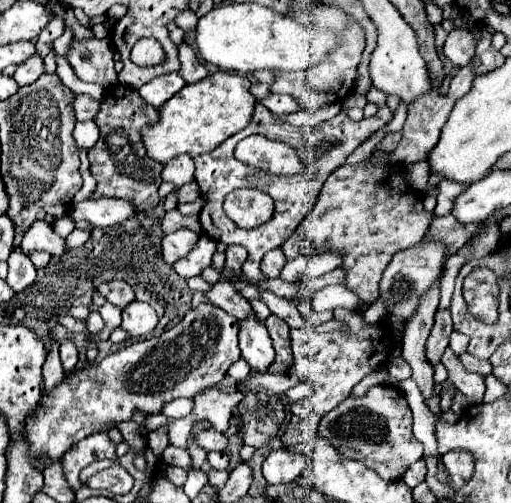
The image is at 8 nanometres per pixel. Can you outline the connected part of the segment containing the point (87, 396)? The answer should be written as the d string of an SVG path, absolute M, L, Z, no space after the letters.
M201 303L163 335L135 341L103 357L99 363L67 373L63 383L53 387L47 395L41 395L37 411L23 421L31 465L43 473L47 457L53 461L61 459L73 443L87 435L109 431L121 421L129 421L133 411L157 415L165 403L177 397L193 401L197 393L213 389L239 359L237 335L237 319L231 319L231 315L211 303Z

